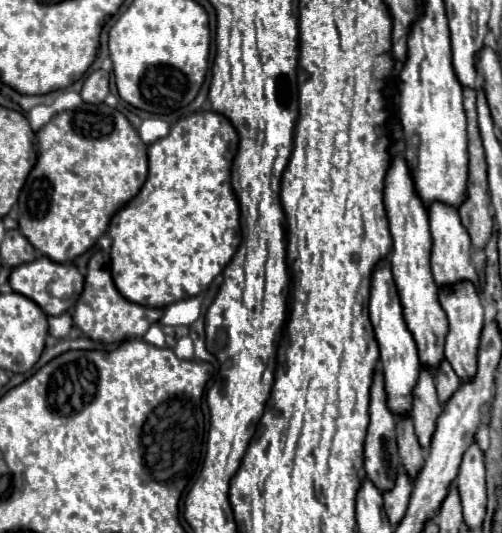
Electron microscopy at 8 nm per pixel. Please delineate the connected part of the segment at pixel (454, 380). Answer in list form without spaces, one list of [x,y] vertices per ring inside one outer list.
[[[446,359],[440,361],[440,365],[436,367],[436,371],[434,371],[434,383],[436,383],[436,391],[438,391],[440,403],[444,403],[458,389],[458,385],[460,385],[458,375],[454,373],[452,365]]]

